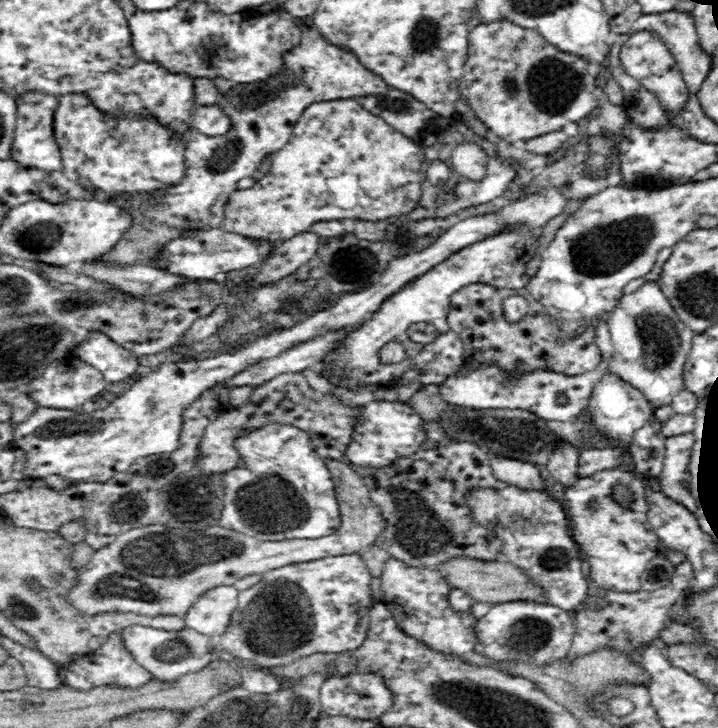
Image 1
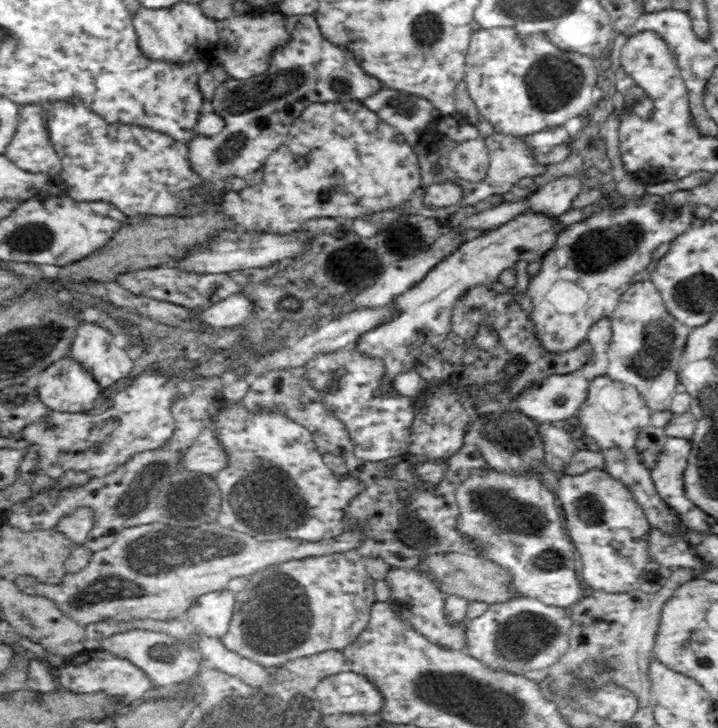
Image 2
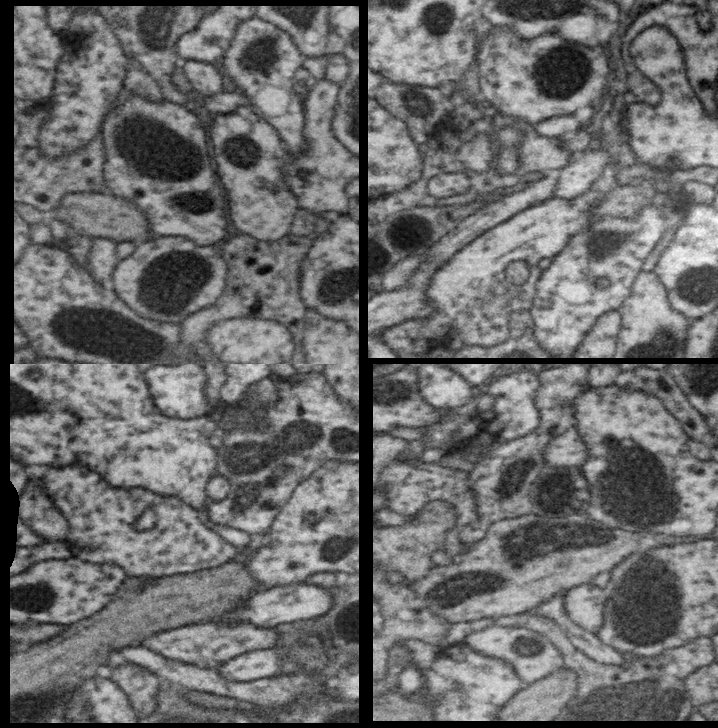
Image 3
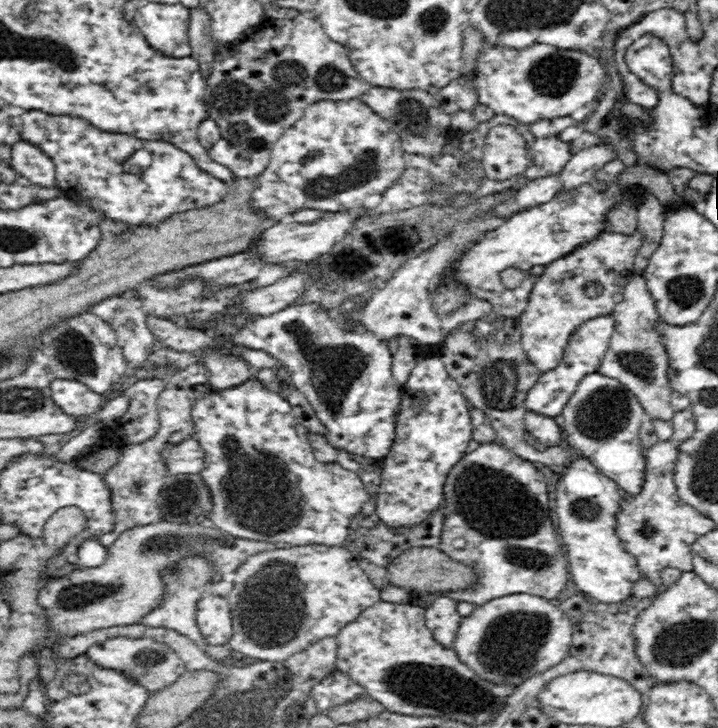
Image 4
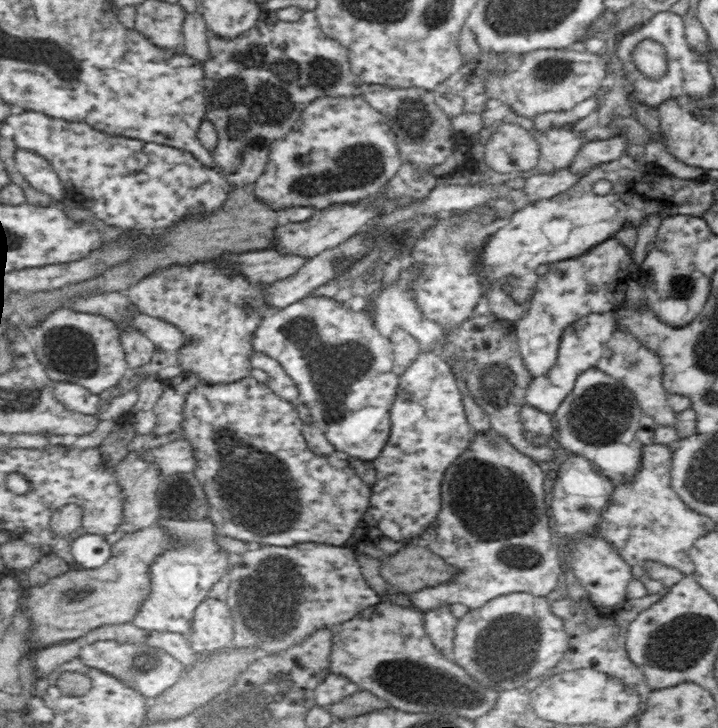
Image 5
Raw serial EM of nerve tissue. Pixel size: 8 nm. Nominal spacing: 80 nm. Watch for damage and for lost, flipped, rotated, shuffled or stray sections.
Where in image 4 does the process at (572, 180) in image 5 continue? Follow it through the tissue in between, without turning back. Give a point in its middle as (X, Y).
(541, 190)

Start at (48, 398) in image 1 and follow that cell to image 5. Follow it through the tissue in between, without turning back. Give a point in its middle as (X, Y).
(80, 400)

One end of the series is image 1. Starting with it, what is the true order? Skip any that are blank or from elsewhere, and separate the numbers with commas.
1, 2, 3, 4, 5

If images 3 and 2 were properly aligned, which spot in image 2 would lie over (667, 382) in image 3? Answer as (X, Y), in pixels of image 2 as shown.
(294, 389)

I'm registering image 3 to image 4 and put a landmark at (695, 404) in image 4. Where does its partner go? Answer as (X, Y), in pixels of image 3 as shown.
(349, 46)

